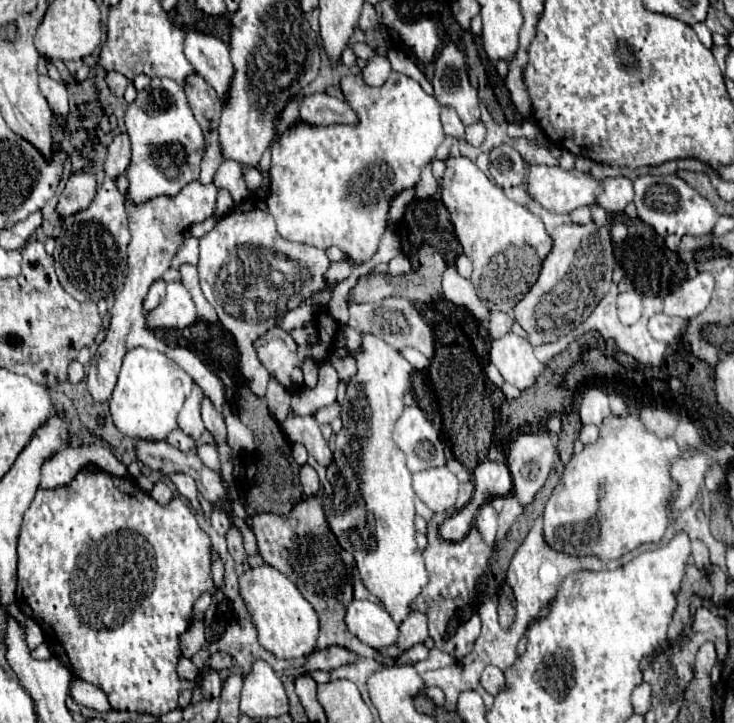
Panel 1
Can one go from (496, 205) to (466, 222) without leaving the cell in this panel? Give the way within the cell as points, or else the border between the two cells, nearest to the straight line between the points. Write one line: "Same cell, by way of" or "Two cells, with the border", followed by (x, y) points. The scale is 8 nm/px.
Same cell, by way of (482, 218)

